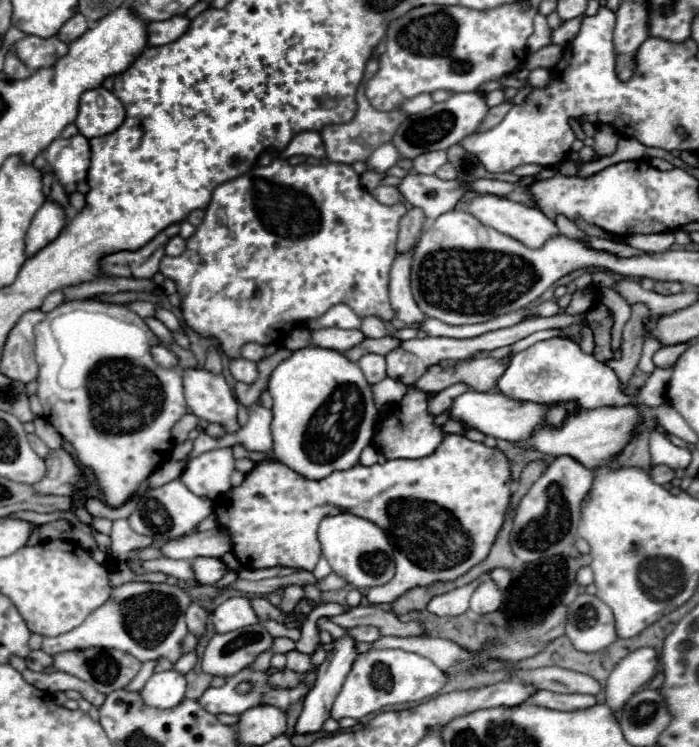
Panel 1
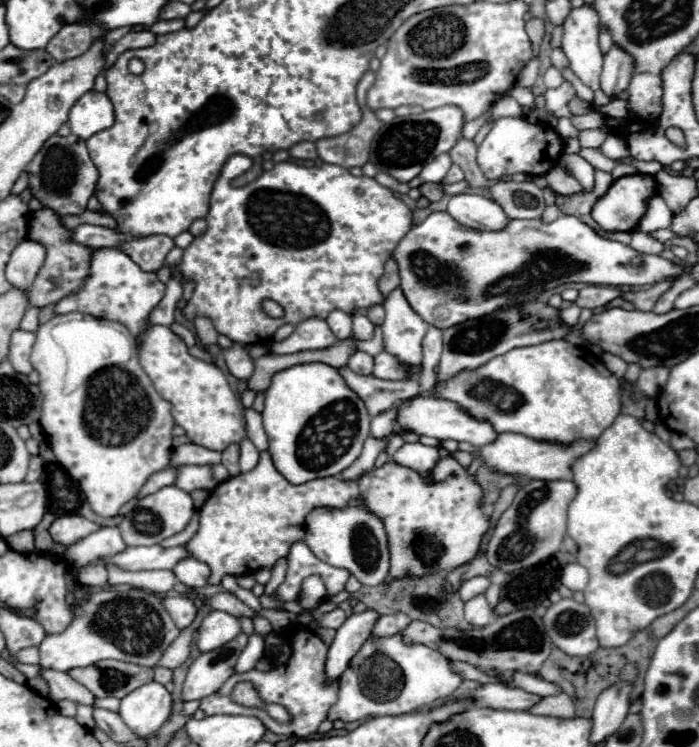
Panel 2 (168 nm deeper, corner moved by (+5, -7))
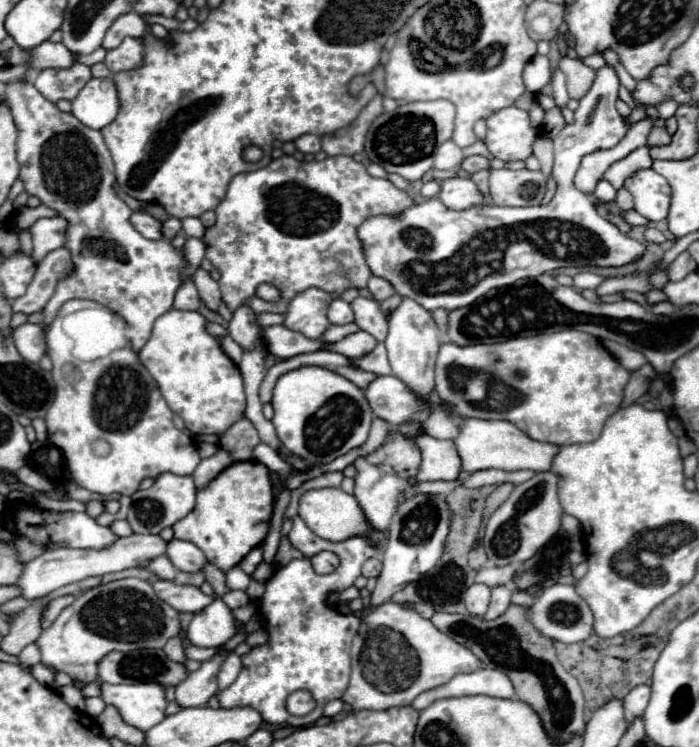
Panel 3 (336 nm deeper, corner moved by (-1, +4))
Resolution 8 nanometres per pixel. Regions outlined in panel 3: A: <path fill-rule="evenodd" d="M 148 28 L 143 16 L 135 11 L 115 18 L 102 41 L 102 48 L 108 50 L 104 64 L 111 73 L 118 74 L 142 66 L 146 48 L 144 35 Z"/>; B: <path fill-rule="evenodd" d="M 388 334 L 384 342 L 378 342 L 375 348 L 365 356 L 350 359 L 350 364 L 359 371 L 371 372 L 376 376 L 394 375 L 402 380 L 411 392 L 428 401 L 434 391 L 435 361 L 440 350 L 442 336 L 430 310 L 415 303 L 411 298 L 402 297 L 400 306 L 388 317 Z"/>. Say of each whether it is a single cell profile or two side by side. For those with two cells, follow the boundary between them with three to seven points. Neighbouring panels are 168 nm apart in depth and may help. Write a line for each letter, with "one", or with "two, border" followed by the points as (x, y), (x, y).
A: two, border (143, 37), (127, 35), (113, 49), (108, 50)
B: two, border (384, 342), (387, 358), (392, 374)

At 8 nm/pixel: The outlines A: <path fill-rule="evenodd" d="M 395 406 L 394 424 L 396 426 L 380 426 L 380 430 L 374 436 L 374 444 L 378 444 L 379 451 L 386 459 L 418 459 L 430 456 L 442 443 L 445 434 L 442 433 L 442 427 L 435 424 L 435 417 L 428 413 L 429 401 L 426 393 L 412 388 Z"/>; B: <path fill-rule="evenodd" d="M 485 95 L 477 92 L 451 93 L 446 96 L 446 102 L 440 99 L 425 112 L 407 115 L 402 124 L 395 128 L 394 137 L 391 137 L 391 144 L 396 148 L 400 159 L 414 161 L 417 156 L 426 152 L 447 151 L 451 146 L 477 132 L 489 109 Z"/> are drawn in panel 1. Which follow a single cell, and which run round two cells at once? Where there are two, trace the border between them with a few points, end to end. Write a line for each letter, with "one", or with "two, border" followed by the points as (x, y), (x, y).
A: one
B: one

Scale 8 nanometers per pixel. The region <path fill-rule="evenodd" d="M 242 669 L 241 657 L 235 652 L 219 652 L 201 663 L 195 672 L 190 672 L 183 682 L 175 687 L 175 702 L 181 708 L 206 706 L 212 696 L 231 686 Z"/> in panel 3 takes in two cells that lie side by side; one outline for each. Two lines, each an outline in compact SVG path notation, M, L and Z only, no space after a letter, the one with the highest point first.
M222 648L219 652L201 663L195 672L190 672L183 682L175 687L175 702L181 708L206 706L212 696L218 693L217 674L223 660L227 658Z
M235 652L228 653L227 658L223 660L217 674L218 691L223 691L231 686L236 680L236 676L240 674L242 669L241 657Z

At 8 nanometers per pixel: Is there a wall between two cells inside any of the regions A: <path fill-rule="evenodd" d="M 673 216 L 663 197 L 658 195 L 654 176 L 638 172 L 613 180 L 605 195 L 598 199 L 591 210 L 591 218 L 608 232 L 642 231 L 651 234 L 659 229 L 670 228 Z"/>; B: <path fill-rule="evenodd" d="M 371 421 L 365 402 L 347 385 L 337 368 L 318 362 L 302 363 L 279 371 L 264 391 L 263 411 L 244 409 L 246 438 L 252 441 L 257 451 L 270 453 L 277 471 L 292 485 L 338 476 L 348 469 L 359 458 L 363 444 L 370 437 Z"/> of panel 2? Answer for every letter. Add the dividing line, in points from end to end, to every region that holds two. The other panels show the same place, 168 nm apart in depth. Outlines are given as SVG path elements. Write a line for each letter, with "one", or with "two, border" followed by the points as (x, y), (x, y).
A: two, border (657, 194), (649, 198), (645, 212), (638, 221), (638, 230)
B: two, border (261, 413), (262, 427), (267, 438), (268, 450)

